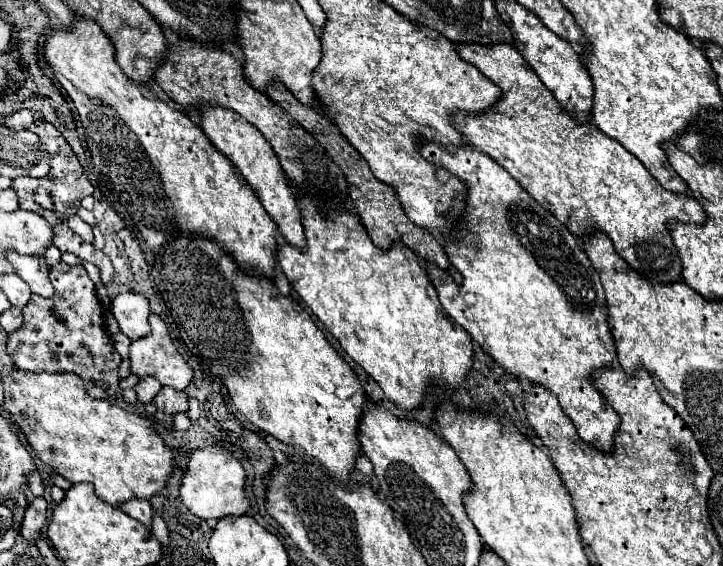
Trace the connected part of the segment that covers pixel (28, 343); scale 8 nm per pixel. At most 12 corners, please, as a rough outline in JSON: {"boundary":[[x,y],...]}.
{"boundary":[[82,266],[50,268],[8,356],[24,372],[74,372],[92,398],[120,390],[122,358]]}

